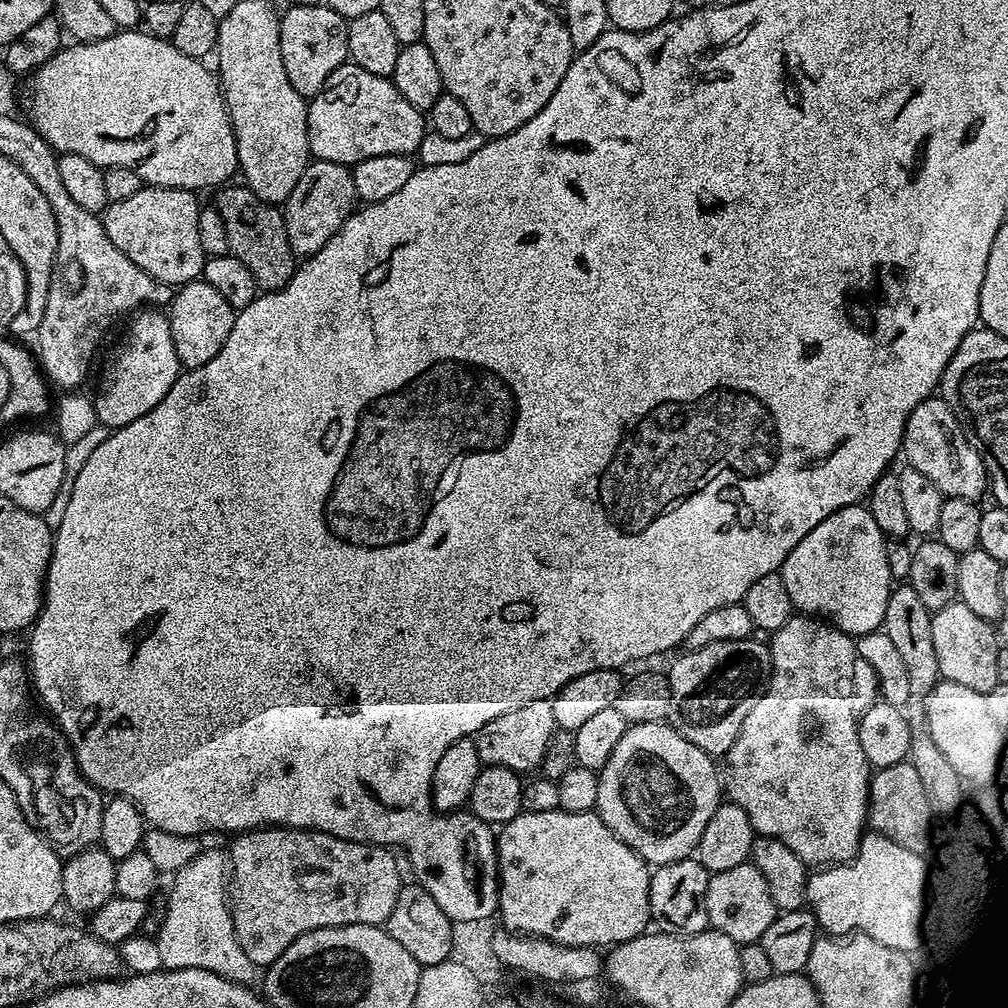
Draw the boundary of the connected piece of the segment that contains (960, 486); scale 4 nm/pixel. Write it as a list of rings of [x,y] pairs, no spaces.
[[[935,399],[917,404],[903,420],[899,432],[898,463],[917,476],[940,500],[953,500],[958,506],[975,510],[985,507],[989,499],[986,473],[976,449],[958,434],[952,417]]]

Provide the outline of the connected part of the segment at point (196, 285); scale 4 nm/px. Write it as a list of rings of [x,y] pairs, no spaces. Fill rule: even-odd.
[[[203,278],[179,285],[166,315],[174,338],[174,350],[185,369],[197,368],[210,362],[210,358],[214,358],[214,354],[222,350],[222,342],[226,342],[236,321],[234,309],[222,298],[222,294],[218,294],[218,290],[214,290],[214,286],[210,286]]]

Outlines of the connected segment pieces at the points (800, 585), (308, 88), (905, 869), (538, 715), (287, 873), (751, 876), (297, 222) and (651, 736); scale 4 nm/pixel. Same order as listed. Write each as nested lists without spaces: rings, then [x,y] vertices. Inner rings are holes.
[[[854,503],[831,512],[826,519],[818,522],[818,526],[811,528],[788,551],[788,557],[778,569],[778,575],[782,578],[786,594],[790,594],[793,609],[804,614],[815,614],[855,638],[861,630],[877,627],[880,611],[886,603],[884,562],[885,557],[870,534],[870,526],[866,526],[866,518],[859,503]]]
[[[327,3],[296,4],[288,8],[279,17],[280,22],[280,53],[282,66],[286,68],[286,78],[290,78],[290,86],[298,90],[305,98],[317,96],[327,84],[330,74],[338,70],[348,60],[348,20],[339,16]]]
[[[864,834],[857,839],[856,851],[852,857],[843,862],[833,863],[823,870],[807,877],[804,885],[804,899],[817,925],[825,933],[842,936],[846,932],[857,932],[874,942],[878,946],[886,946],[886,950],[911,953],[917,947],[922,923],[922,906],[927,903],[931,889],[928,865],[923,859],[902,854],[902,850],[894,850],[881,836]]]
[[[535,700],[526,706],[518,706],[514,710],[506,710],[506,714],[498,714],[498,718],[490,718],[474,734],[478,758],[484,766],[506,766],[518,774],[528,774],[544,760],[548,752],[548,743],[558,729],[554,722],[551,701]]]
[[[261,826],[250,828],[231,837],[232,845],[226,848],[226,864],[230,869],[230,913],[232,915],[232,925],[234,934],[238,938],[238,946],[250,958],[250,962],[257,966],[267,966],[274,964],[277,958],[284,953],[286,946],[294,942],[302,934],[322,930],[323,928],[337,928],[347,924],[374,924],[377,926],[387,925],[390,918],[390,910],[394,910],[394,902],[398,900],[398,894],[402,887],[400,881],[400,868],[396,865],[396,860],[391,856],[383,844],[363,844],[357,840],[343,840],[337,836],[331,836],[329,832],[318,832],[311,828],[286,828],[283,826]]]
[[[750,862],[730,866],[730,870],[713,872],[706,886],[706,914],[715,931],[726,934],[737,946],[755,944],[764,933],[765,926],[778,914],[776,903],[766,890],[766,880]]]
[[[313,159],[302,178],[298,178],[298,186],[290,190],[282,205],[286,238],[293,256],[307,258],[322,250],[322,246],[326,246],[326,242],[330,242],[335,232],[348,221],[354,211],[352,203],[357,200],[349,165]]]
[[[668,722],[634,724],[625,727],[622,738],[598,770],[598,798],[595,811],[606,822],[606,826],[626,846],[630,846],[649,865],[659,866],[675,860],[687,860],[695,853],[696,843],[706,828],[706,822],[722,802],[722,780],[713,757]]]

